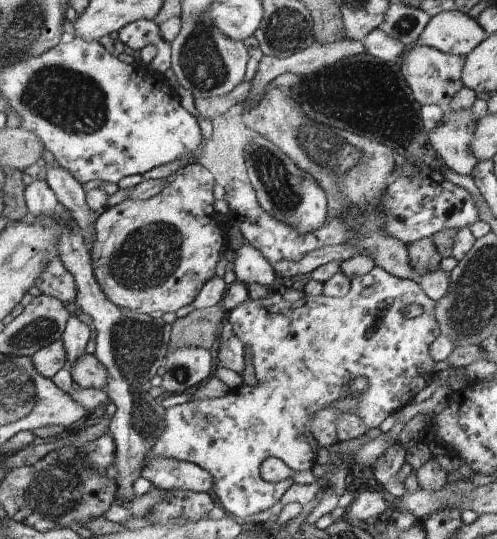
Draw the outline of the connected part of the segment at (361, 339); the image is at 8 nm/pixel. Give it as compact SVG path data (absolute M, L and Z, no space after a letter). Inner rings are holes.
M376 266L369 274L365 276L357 277L352 282L352 287L350 293L345 295L343 298L327 296L325 293L319 296L313 296L306 294L304 297L292 303L292 301L283 300L280 304L272 305L266 307L264 305L263 299L261 300L250 300L242 303L236 309L230 312L228 320L232 323L234 327L235 335L238 336L242 341L245 341L246 347L253 351L253 363L256 371L256 379L258 384L247 385L242 383L236 389L233 389L228 395L198 400L198 401L188 401L185 404L180 404L169 408L166 411L166 424L167 427L164 433L159 437L159 441L152 448L152 452L145 462L145 467L149 465L152 458L162 456L165 458L176 458L179 460L186 460L197 463L200 467L210 470L210 473L214 474L215 486L214 491L218 495L219 500L223 504L227 513L230 515L238 516L242 519L254 515L254 513L260 513L260 511L266 511L270 507L274 507L276 503L280 503L280 499L286 495L286 491L296 483L293 478L286 478L281 482L268 482L266 479L262 479L262 463L268 459L270 456L274 456L283 460L290 468L296 471L310 471L314 469L316 465L316 455L314 455L314 447L310 445L310 437L303 435L302 426L310 422L311 414L314 413L314 417L318 417L318 413L322 413L322 409L330 409L330 405L334 405L334 401L340 400L342 393L344 393L344 387L354 385L352 381L356 377L363 376L368 379L370 387L368 391L364 393L363 391L355 391L351 397L358 397L359 399L359 413L367 421L367 424L372 427L380 427L388 415L400 411L402 407L415 403L418 393L422 393L434 379L436 379L439 374L434 371L436 369L436 362L434 357L430 355L430 347L432 343L442 335L442 330L439 324L439 319L437 318L437 301L430 297L429 293L423 288L423 285L416 280L410 278L403 278L396 274L386 271L380 266ZM366 287L374 287L374 293L370 297L364 297L364 289ZM411 302L416 302L424 307L425 312L422 316L417 318L408 318L404 309L408 307Z

